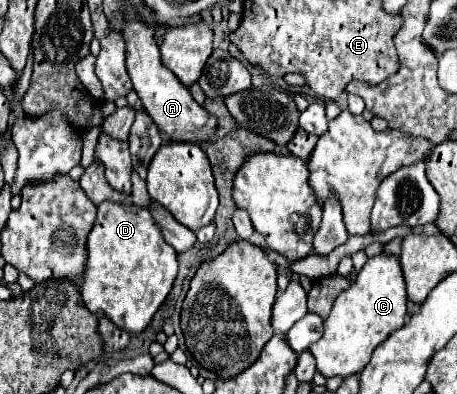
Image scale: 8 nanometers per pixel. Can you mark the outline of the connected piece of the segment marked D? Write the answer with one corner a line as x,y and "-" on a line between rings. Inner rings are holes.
114,202
98,206
98,218
88,234
88,264
81,286
82,302
90,312
106,316
130,334
138,334
170,294
176,274
178,254
162,238
146,208

